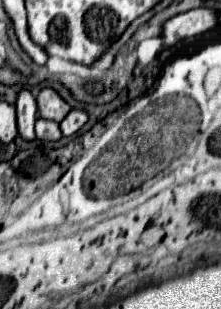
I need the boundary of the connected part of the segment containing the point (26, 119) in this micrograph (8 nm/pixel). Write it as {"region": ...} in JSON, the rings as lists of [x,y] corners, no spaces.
{"region":[[[21,90],[17,98],[17,128],[19,136],[25,142],[35,140],[35,122],[37,122],[37,102],[29,90]]]}

